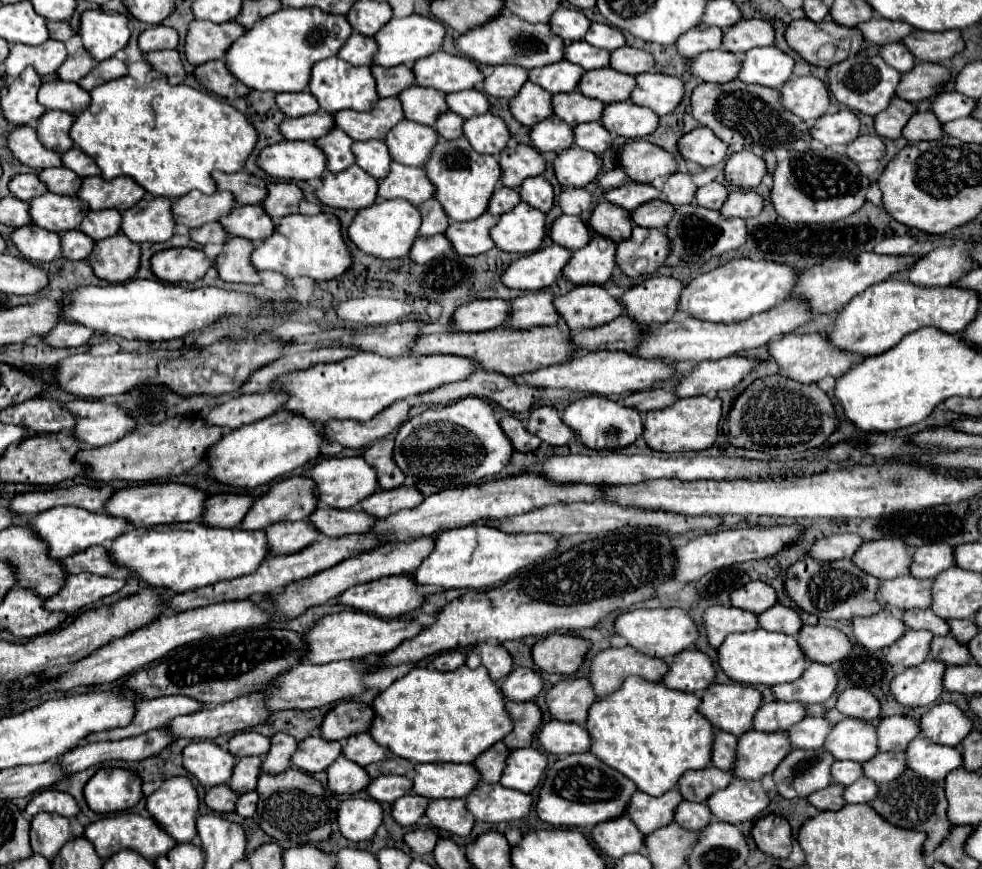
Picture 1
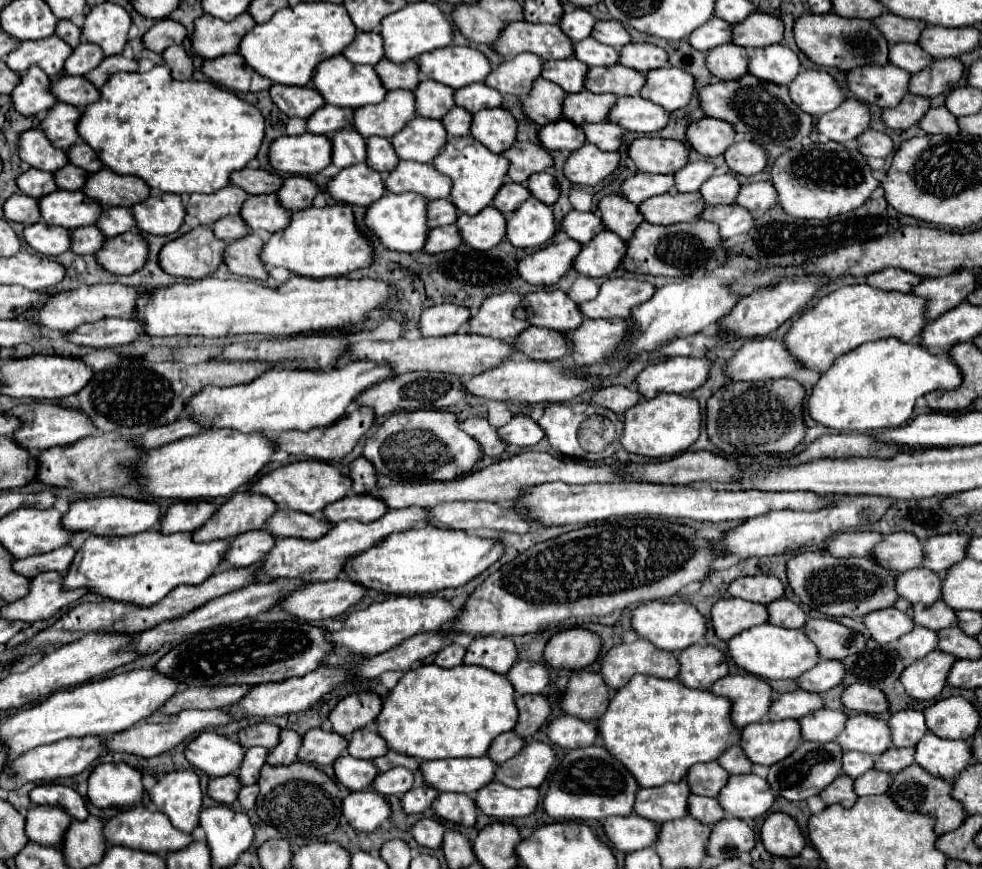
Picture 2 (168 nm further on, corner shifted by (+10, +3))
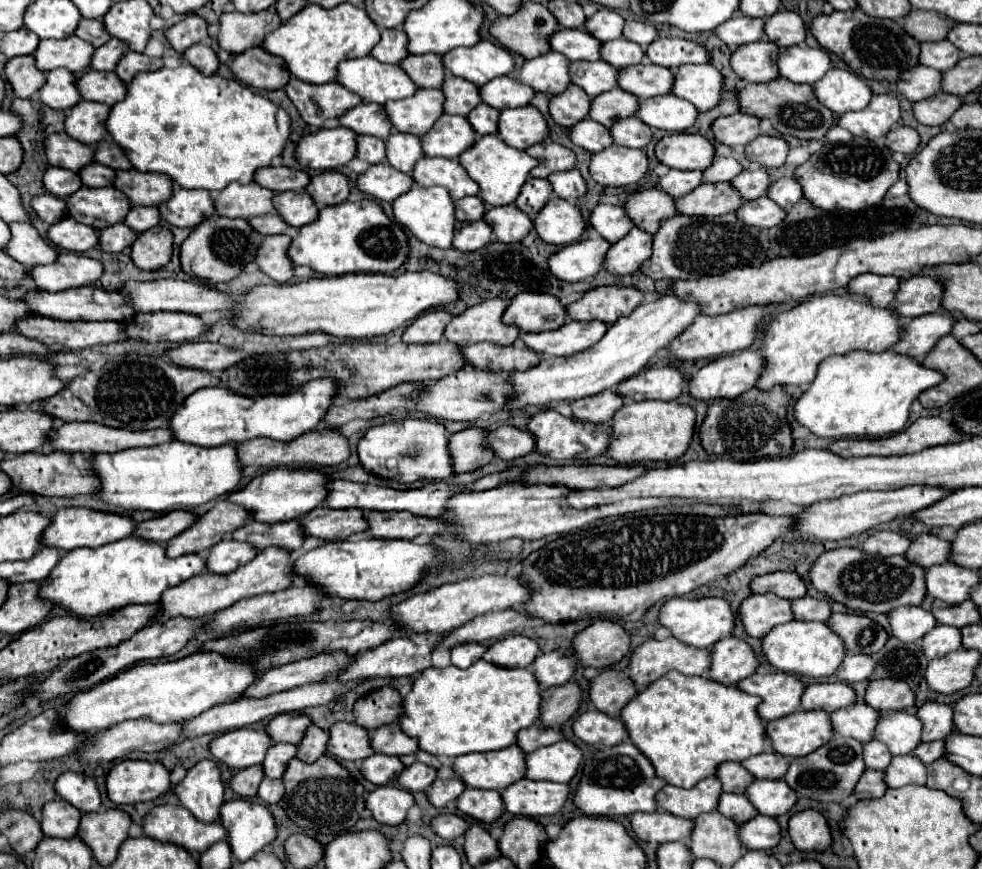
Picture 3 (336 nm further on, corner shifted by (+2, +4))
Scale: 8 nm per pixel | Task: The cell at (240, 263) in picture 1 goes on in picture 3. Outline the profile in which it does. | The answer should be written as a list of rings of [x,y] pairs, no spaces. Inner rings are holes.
[[[282,234],[282,236],[266,236],[262,240],[262,248],[258,248],[256,264],[260,266],[262,272],[266,272],[272,280],[284,284],[290,282],[294,276],[294,264],[288,258],[288,246],[292,238]]]

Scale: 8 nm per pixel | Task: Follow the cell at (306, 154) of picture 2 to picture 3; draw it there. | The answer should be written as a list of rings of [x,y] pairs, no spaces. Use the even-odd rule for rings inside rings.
[[[322,128],[298,142],[298,162],[308,170],[336,170],[356,156],[356,134],[350,128]]]

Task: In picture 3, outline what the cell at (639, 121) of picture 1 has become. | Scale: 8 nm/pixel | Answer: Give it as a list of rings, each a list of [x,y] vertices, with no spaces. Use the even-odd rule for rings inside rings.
[[[664,94],[664,96],[642,100],[636,118],[640,118],[652,128],[682,132],[682,130],[688,130],[696,122],[698,110],[694,104],[674,94]]]

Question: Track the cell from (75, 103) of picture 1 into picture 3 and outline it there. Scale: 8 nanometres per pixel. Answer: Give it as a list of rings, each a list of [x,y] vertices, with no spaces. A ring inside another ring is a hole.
[[[90,70],[82,74],[76,84],[84,100],[114,106],[116,102],[126,98],[126,84],[116,76],[116,72]]]

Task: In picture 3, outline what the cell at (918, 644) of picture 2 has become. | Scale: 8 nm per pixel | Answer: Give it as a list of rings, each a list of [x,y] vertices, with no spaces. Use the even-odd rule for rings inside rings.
[[[936,624],[924,638],[922,638],[922,650],[928,660],[946,656],[950,652],[962,650],[962,634],[958,628]]]

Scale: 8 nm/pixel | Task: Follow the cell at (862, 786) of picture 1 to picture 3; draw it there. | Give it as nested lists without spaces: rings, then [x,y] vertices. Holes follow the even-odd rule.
[[[914,754],[906,756],[894,756],[890,768],[886,768],[886,784],[890,788],[900,788],[908,784],[920,784],[924,786],[928,780],[926,764]]]

